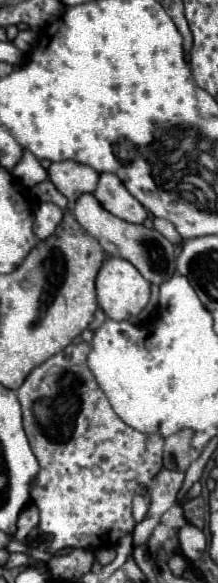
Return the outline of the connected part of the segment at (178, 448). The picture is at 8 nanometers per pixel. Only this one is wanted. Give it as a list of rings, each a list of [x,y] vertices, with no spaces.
[[[181,430],[169,438],[165,438],[165,450],[163,450],[163,468],[185,472],[191,464],[189,448],[191,448],[191,430]]]

